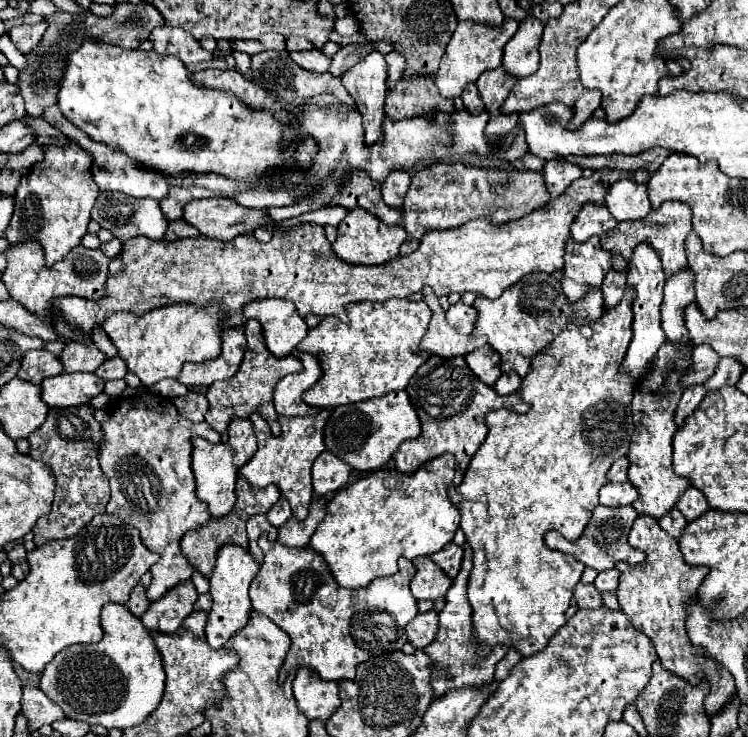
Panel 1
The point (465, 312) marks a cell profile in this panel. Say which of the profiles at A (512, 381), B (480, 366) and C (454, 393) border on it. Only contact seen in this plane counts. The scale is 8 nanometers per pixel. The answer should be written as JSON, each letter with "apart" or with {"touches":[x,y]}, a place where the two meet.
{"A":"apart","B":"apart","C":"apart"}

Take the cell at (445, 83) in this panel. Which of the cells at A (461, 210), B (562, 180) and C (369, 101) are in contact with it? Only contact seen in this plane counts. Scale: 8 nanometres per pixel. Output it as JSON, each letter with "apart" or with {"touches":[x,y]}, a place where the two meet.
{"A":"apart","B":"apart","C":"apart"}

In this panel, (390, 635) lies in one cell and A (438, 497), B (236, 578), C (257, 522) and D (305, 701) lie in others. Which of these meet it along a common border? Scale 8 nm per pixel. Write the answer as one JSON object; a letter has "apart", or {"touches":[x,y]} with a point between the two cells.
{"A":{"touches":[361,587]},"B":{"touches":[250,586]},"C":{"touches":[260,546]},"D":{"touches":[318,675]}}

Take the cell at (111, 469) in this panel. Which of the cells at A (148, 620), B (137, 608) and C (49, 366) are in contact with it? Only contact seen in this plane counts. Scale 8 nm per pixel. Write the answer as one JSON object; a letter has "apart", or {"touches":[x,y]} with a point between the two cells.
{"A":{"touches":[170,590]},"B":{"touches":[146,596]},"C":"apart"}

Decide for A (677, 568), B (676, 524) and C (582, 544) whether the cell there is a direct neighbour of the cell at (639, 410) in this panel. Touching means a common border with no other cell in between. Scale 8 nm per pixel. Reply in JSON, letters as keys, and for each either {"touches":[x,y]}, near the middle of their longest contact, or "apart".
{"A":{"touches":[648,515]},"B":{"touches":[667,514]},"C":{"touches":[634,510]}}

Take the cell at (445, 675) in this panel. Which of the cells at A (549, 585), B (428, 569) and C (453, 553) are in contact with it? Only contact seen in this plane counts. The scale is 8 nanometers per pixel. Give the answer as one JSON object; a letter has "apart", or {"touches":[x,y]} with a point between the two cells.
{"A":{"touches":[471,612]},"B":{"touches":[448,589]},"C":{"touches":[460,564]}}

